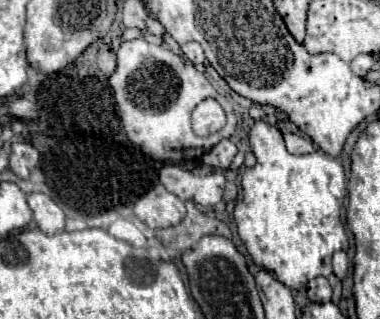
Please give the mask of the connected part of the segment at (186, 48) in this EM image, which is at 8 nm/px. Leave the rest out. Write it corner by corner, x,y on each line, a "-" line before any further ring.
187,42
181,46
183,54
197,66
197,68
203,68
205,66
205,54
203,54
203,48
197,44
197,42

